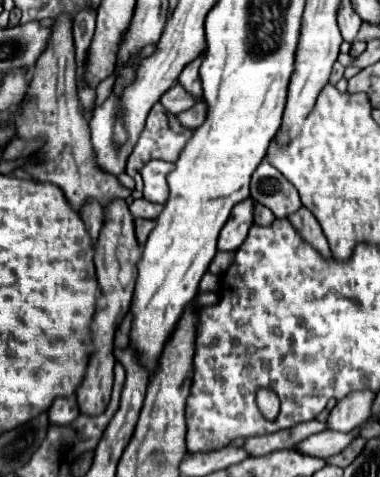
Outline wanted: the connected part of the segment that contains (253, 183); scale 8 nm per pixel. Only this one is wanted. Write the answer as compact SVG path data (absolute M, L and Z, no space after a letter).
M262 160L254 172L250 180L250 196L270 208L276 218L288 218L302 208L296 188L292 188L288 180L272 164L268 164L268 160Z

